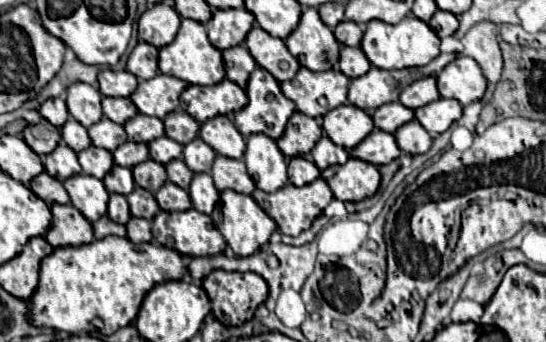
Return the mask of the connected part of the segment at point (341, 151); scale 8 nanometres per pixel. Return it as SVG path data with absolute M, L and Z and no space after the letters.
M323 136L323 138L317 142L317 146L311 150L311 158L313 158L313 162L319 166L319 170L325 170L327 166L343 164L343 162L347 162L349 156L351 156L351 154L349 154L345 148L333 144L327 136Z

